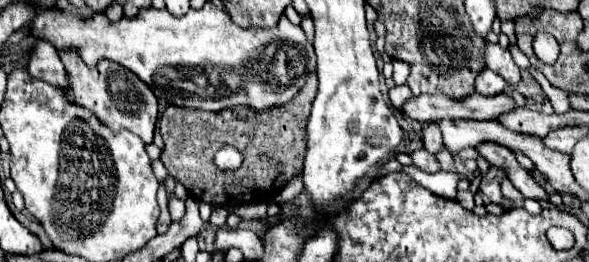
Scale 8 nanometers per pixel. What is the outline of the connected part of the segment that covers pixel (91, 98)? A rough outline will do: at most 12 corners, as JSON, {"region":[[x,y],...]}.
{"region":[[59,53],[69,103],[153,141],[157,97],[121,65]]}

